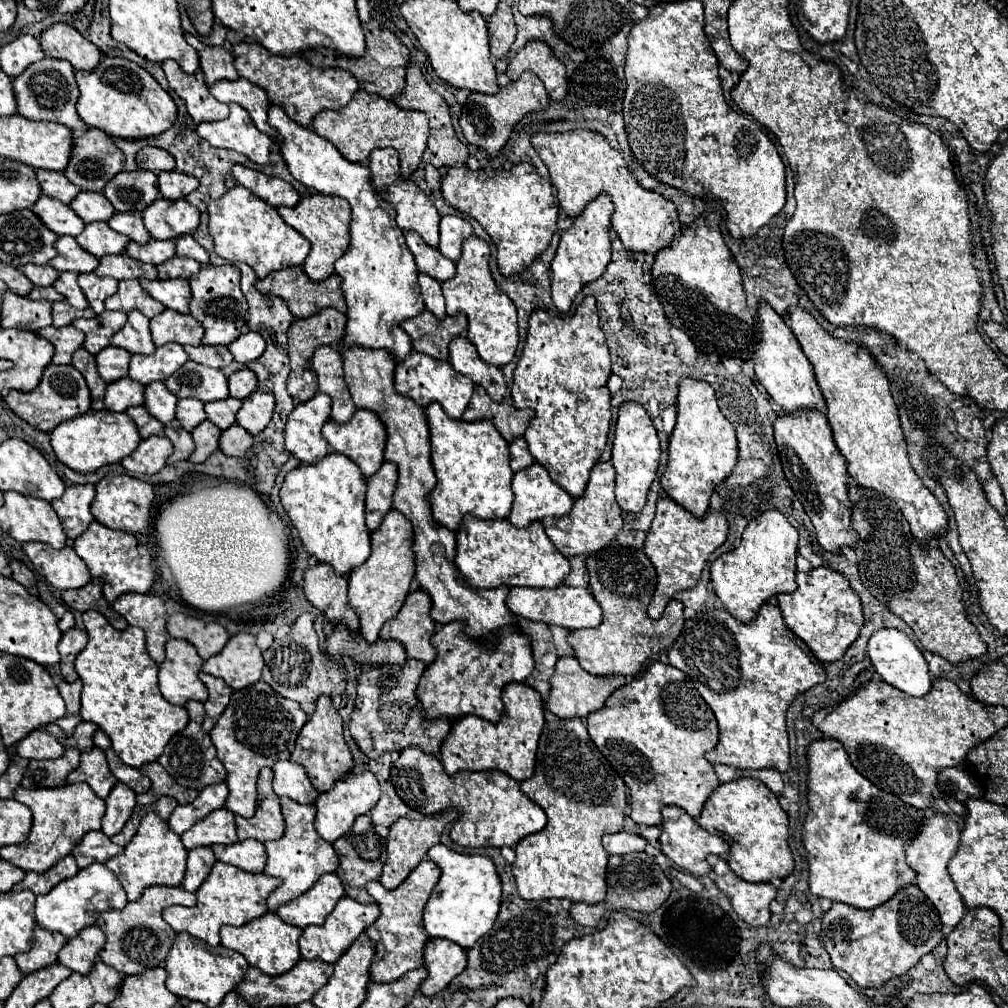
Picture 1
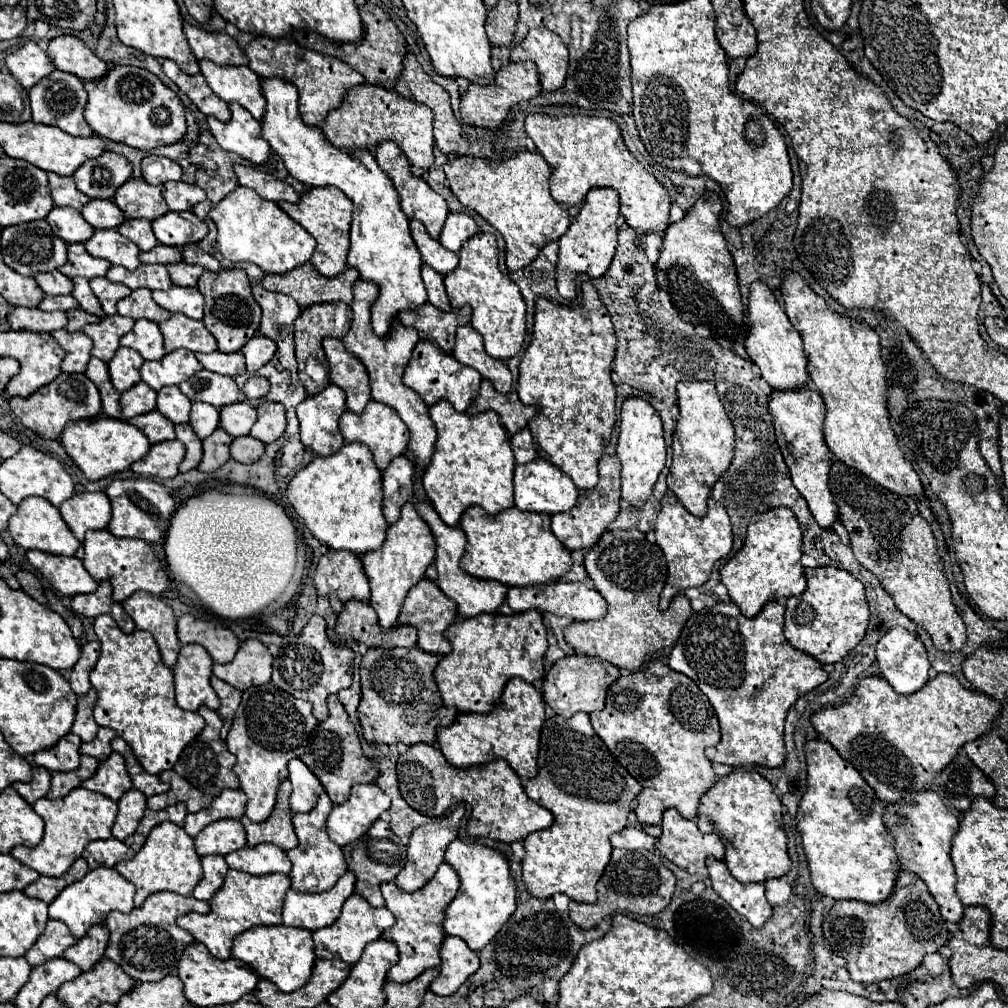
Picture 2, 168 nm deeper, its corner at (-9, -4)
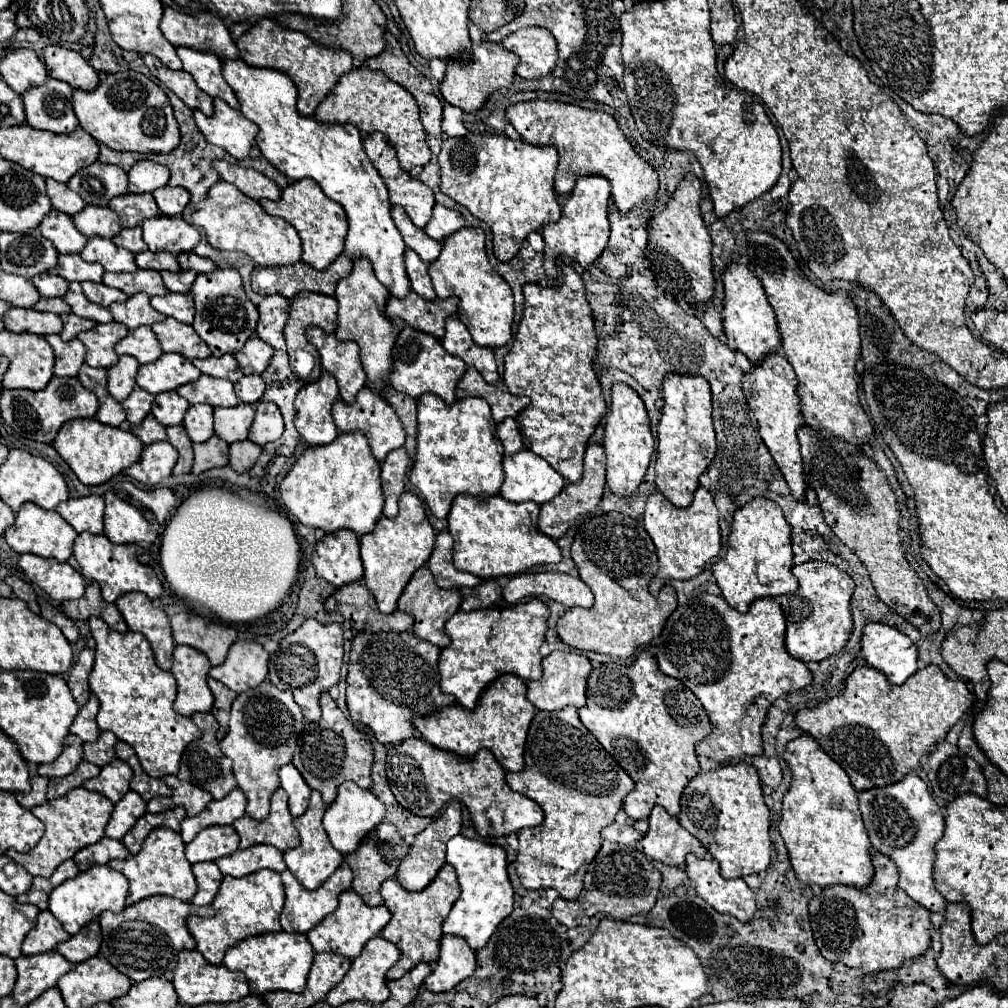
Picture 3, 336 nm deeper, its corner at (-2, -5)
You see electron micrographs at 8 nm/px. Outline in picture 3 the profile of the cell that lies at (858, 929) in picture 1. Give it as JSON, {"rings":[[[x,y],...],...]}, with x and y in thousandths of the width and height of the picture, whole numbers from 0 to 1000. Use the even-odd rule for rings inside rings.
{"rings":[[[866,846],[868,870],[862,882],[848,882],[838,878],[820,880],[803,896],[805,922],[814,947],[820,953],[832,953],[840,959],[852,959],[858,967],[878,961],[890,961],[900,951],[908,951],[922,941],[924,912],[922,904],[910,898],[892,878],[890,858]]]}

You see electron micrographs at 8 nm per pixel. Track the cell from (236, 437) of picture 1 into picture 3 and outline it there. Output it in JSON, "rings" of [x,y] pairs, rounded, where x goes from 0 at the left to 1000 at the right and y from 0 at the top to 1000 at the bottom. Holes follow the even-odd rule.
{"rings":[[[237,438],[227,441],[227,463],[235,469],[247,467],[259,451],[259,443],[249,438]]]}

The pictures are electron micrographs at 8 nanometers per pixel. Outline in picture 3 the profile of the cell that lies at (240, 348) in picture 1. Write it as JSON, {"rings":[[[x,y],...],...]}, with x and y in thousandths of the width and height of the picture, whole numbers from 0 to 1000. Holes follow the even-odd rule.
{"rings":[[[249,334],[243,340],[243,344],[233,350],[233,356],[237,358],[237,364],[243,372],[261,370],[261,366],[267,362],[269,354],[271,354],[271,344],[257,334]]]}

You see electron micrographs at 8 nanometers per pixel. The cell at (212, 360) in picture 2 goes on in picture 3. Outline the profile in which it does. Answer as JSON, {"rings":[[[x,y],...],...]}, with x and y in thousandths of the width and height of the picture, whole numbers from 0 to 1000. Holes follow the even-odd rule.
{"rings":[[[219,352],[219,354],[205,354],[205,356],[191,356],[189,358],[199,370],[209,374],[219,374],[229,380],[237,378],[241,374],[239,364],[235,362],[235,356],[231,352]]]}

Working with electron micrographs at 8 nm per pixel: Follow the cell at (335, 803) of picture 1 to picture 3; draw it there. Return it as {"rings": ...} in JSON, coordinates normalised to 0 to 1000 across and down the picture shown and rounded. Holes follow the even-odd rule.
{"rings":[[[342,775],[336,779],[334,793],[322,805],[320,820],[324,824],[326,834],[336,842],[336,846],[344,848],[356,840],[358,832],[370,822],[370,818],[378,816],[380,811],[382,811],[382,799],[366,783],[358,783],[350,775]]]}

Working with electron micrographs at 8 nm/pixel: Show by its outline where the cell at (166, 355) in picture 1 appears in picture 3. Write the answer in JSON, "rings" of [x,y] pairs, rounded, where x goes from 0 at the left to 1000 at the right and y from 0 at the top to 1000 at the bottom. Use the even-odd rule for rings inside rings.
{"rings":[[[162,350],[156,358],[140,362],[136,370],[136,382],[146,386],[152,392],[172,388],[178,382],[189,380],[197,374],[197,366],[178,350]]]}

